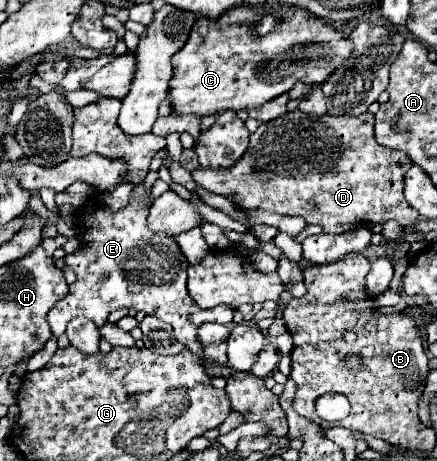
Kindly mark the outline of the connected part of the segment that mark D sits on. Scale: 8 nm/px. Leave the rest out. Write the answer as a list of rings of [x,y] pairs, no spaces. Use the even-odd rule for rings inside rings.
[[[294,110],[260,124],[260,128],[250,134],[248,154],[244,154],[232,170],[198,168],[192,172],[192,178],[206,190],[240,202],[248,212],[266,210],[280,216],[302,216],[308,224],[322,226],[326,234],[342,234],[354,230],[356,226],[384,224],[388,220],[396,220],[402,226],[414,226],[418,214],[404,198],[404,174],[410,166],[412,162],[404,156],[404,152],[388,150],[376,142],[370,112],[364,112],[358,118],[334,118],[330,114],[310,116]]]

